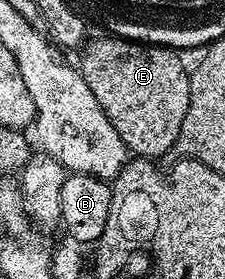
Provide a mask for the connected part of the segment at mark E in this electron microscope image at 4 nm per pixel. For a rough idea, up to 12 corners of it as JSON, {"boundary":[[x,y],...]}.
{"boundary":[[91,38],[76,67],[127,152],[175,150],[190,71],[177,50]]}

